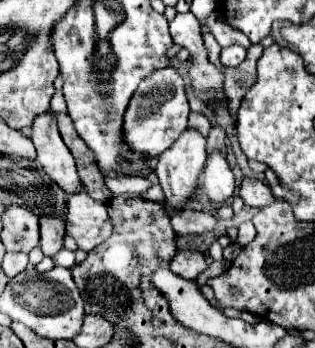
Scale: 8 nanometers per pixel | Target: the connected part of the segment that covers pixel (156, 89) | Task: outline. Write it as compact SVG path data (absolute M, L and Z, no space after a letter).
M172 66L156 70L152 72L152 76L146 76L144 82L138 84L124 112L124 128L122 128L124 142L134 152L142 154L146 160L154 160L164 150L168 150L188 128L188 114L190 114L190 108L184 94L182 76Z

